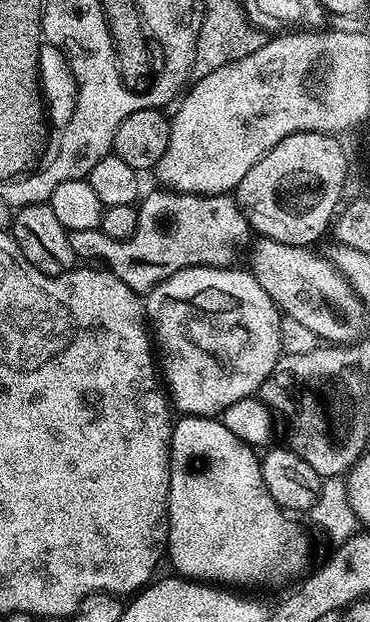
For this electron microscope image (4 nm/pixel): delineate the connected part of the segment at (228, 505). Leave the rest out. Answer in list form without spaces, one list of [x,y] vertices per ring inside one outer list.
[[[180,416],[175,419],[172,427],[172,440],[168,443],[168,467],[170,468],[170,484],[168,485],[168,544],[166,547],[167,561],[172,561],[172,566],[177,575],[183,576],[189,580],[195,580],[197,582],[203,582],[205,584],[219,584],[224,588],[240,588],[236,586],[264,586],[268,582],[268,570],[272,574],[288,574],[295,566],[300,566],[308,558],[308,538],[300,531],[300,526],[296,522],[291,522],[289,515],[277,504],[274,500],[274,496],[270,496],[270,492],[266,488],[266,480],[262,480],[262,468],[260,467],[261,455],[257,453],[253,447],[244,443],[238,437],[234,436],[233,432],[227,428],[224,421],[219,417],[213,416],[211,418],[194,418],[191,416]]]

